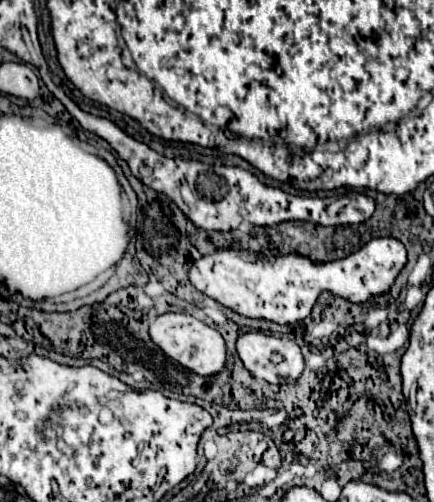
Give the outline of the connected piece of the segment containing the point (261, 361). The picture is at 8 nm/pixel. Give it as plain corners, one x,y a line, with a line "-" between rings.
246,332
238,338
236,350
238,350
238,356
242,358
244,366
250,370
250,374
256,378
264,378
270,384
286,384
286,382
298,378
304,370
304,358
302,358
298,344
286,336
276,338
276,336
264,336
262,332

